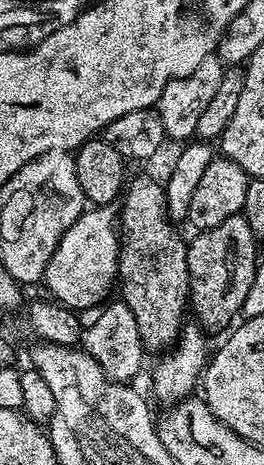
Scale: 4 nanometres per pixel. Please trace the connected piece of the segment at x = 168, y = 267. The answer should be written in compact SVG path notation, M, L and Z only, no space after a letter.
M140 176L127 185L123 200L124 205L118 208L118 290L124 295L123 303L134 314L141 343L149 353L160 354L179 341L185 323L184 308L186 312L190 304L188 246L185 237L176 233L177 225L168 218L161 181Z

